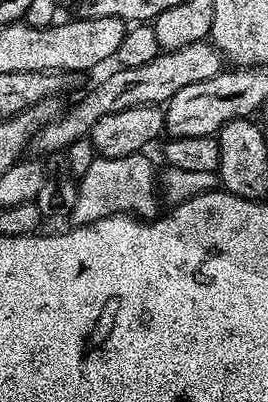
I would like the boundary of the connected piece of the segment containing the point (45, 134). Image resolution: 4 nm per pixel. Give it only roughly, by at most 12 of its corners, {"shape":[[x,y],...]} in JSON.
{"shape":[[204,39],[116,68],[83,101],[41,126],[47,155],[86,137],[97,119],[162,106],[224,68]]}

